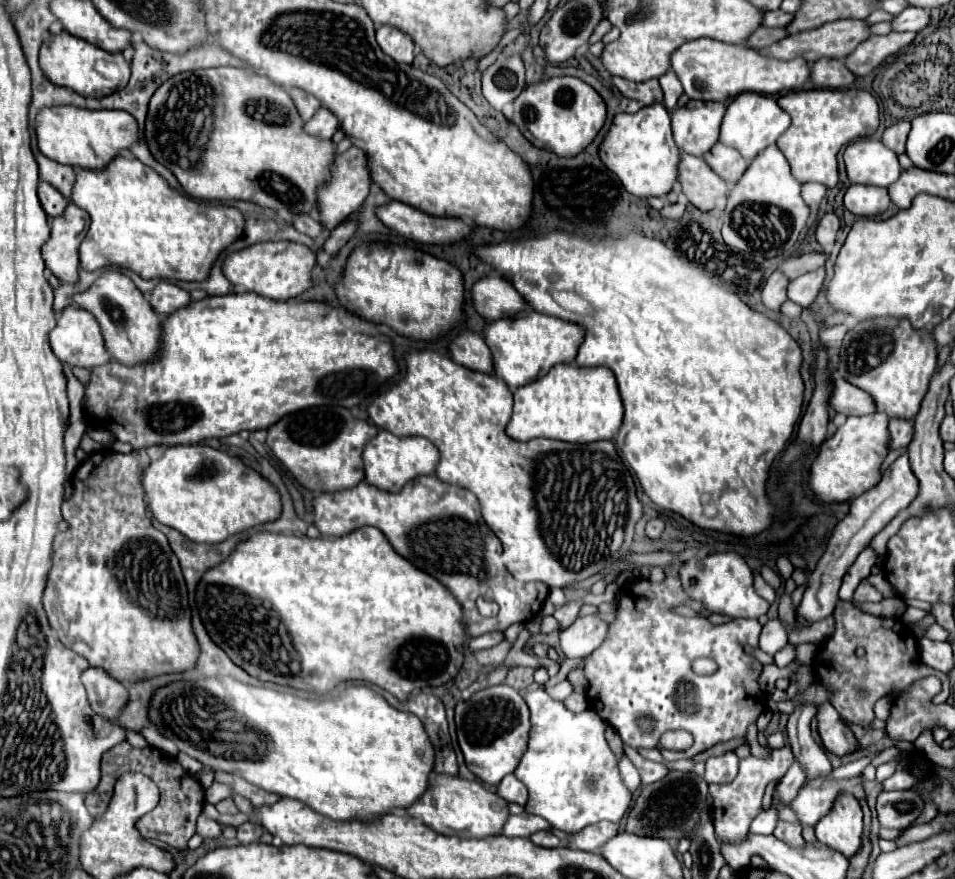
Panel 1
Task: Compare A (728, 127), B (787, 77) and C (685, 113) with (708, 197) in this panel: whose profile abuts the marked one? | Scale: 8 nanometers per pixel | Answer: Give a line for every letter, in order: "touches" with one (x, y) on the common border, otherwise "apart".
A: apart
B: apart
C: touches (692, 154)

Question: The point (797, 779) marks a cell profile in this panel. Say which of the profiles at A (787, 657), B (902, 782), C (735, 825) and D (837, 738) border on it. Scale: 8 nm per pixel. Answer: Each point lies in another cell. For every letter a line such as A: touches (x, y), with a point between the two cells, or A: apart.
A: apart
B: apart
C: touches (786, 770)
D: apart

